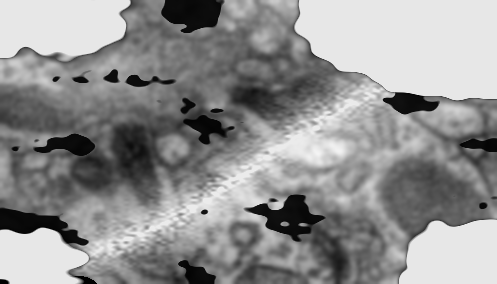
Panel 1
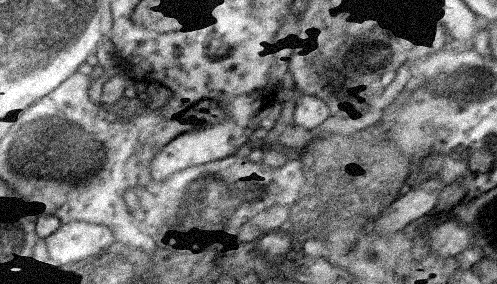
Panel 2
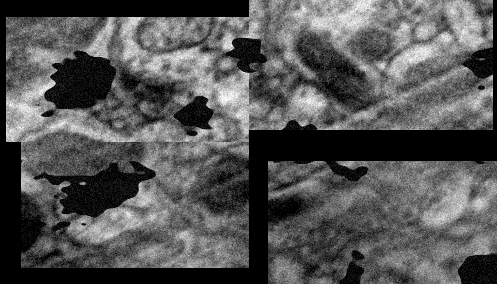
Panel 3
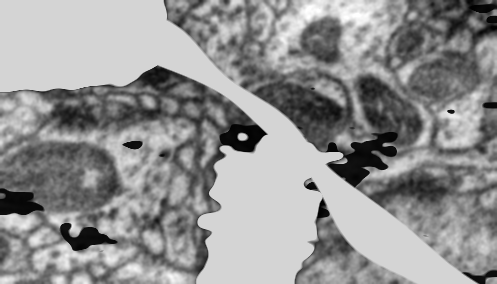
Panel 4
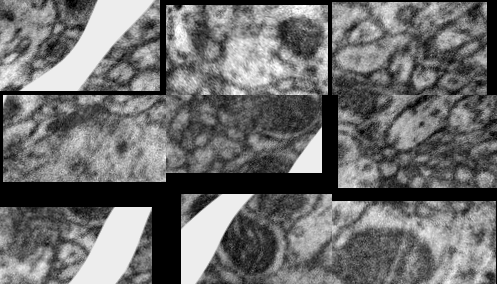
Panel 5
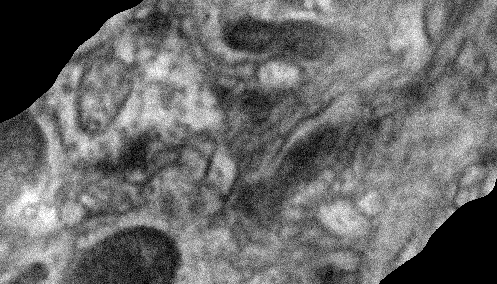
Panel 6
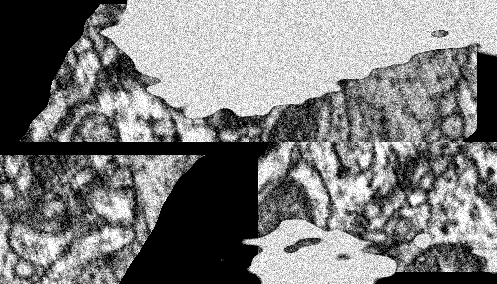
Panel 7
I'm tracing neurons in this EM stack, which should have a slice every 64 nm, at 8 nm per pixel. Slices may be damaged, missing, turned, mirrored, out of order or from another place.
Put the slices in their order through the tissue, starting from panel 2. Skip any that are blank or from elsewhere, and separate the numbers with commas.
2, 1, 3, 6, 7, 4, 5

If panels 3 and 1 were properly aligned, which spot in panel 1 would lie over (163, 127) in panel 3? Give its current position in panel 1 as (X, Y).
(326, 204)

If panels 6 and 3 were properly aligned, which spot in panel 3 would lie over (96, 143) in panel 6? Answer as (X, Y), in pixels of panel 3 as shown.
(139, 58)

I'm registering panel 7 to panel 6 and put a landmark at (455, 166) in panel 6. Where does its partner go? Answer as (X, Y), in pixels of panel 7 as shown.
(430, 97)

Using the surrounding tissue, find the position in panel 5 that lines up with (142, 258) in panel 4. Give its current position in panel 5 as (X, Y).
(462, 46)

